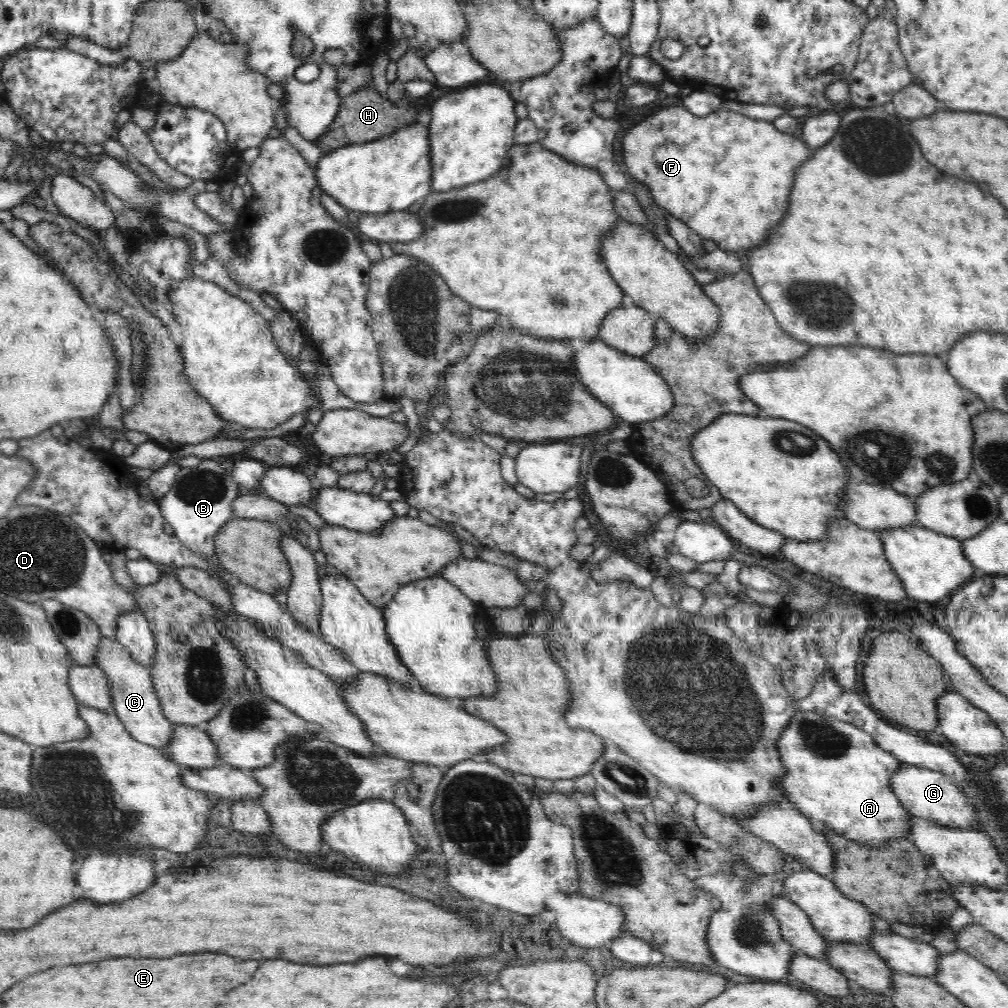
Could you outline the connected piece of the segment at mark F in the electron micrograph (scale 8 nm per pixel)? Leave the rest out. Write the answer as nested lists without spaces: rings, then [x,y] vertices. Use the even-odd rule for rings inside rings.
[[[672,106],[672,108],[664,108],[664,110],[644,118],[644,120],[640,120],[633,127],[622,138],[623,156],[626,165],[626,171],[623,172],[626,172],[629,180],[635,179],[636,182],[646,185],[654,198],[654,203],[664,210],[665,214],[672,214],[672,217],[680,219],[686,225],[692,224],[692,230],[698,232],[703,239],[712,239],[717,244],[718,249],[730,250],[730,252],[752,250],[752,248],[766,242],[768,234],[774,232],[774,228],[780,224],[780,220],[784,218],[784,214],[788,210],[788,198],[790,198],[790,190],[794,186],[796,168],[802,164],[802,160],[806,162],[814,154],[814,150],[810,150],[806,144],[802,144],[802,140],[798,140],[792,133],[784,134],[777,130],[773,121],[748,118],[725,108],[712,112],[708,116],[698,116],[696,118],[696,115],[692,114],[686,107]]]

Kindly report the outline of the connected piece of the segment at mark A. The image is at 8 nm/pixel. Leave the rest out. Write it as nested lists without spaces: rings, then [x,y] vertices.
[[[798,710],[776,747],[788,769],[782,778],[787,805],[810,819],[822,820],[835,834],[862,845],[878,847],[894,838],[909,839],[912,815],[890,786],[892,776],[904,763],[882,750],[872,735],[849,722]]]

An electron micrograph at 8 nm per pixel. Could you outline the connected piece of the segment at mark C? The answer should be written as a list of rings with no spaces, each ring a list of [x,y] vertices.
[[[102,638],[96,650],[95,664],[104,670],[110,694],[112,695],[111,711],[124,723],[126,730],[138,741],[164,751],[172,740],[174,723],[162,713],[160,699],[156,695],[149,667],[136,662],[128,649],[115,638]]]

